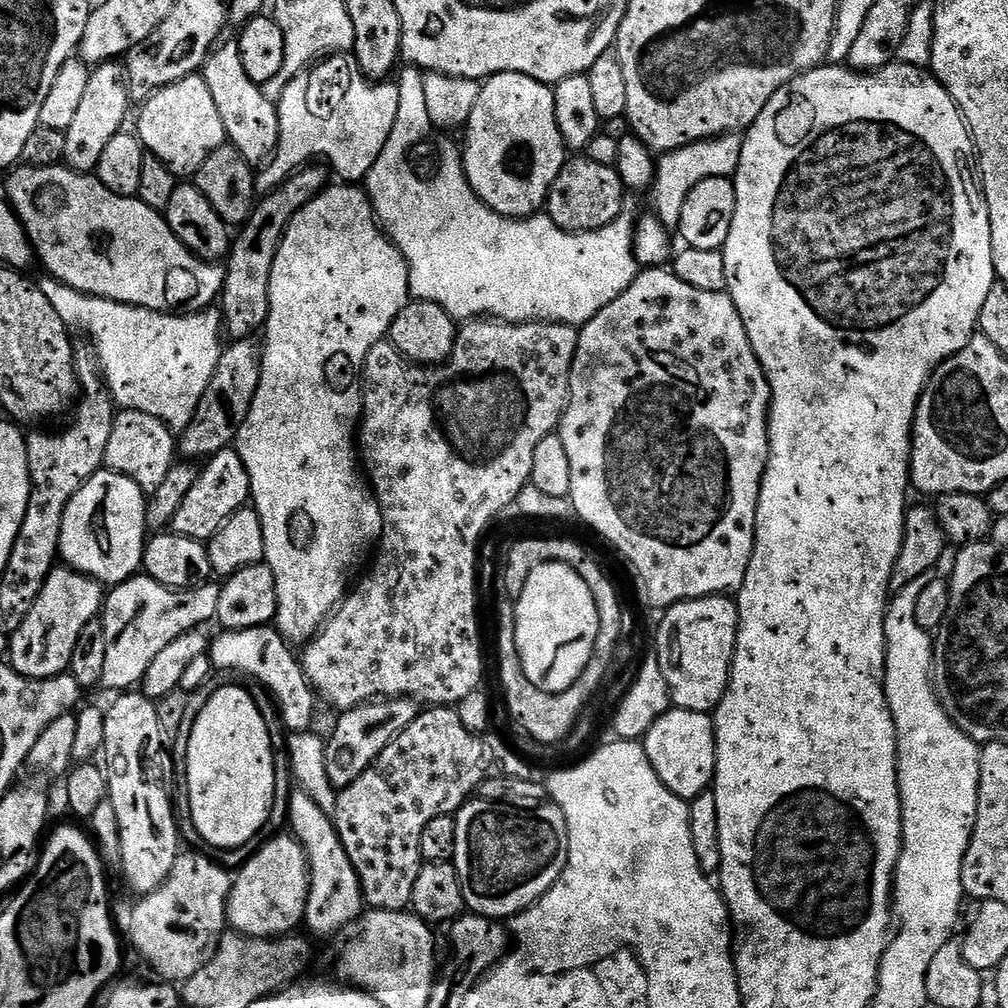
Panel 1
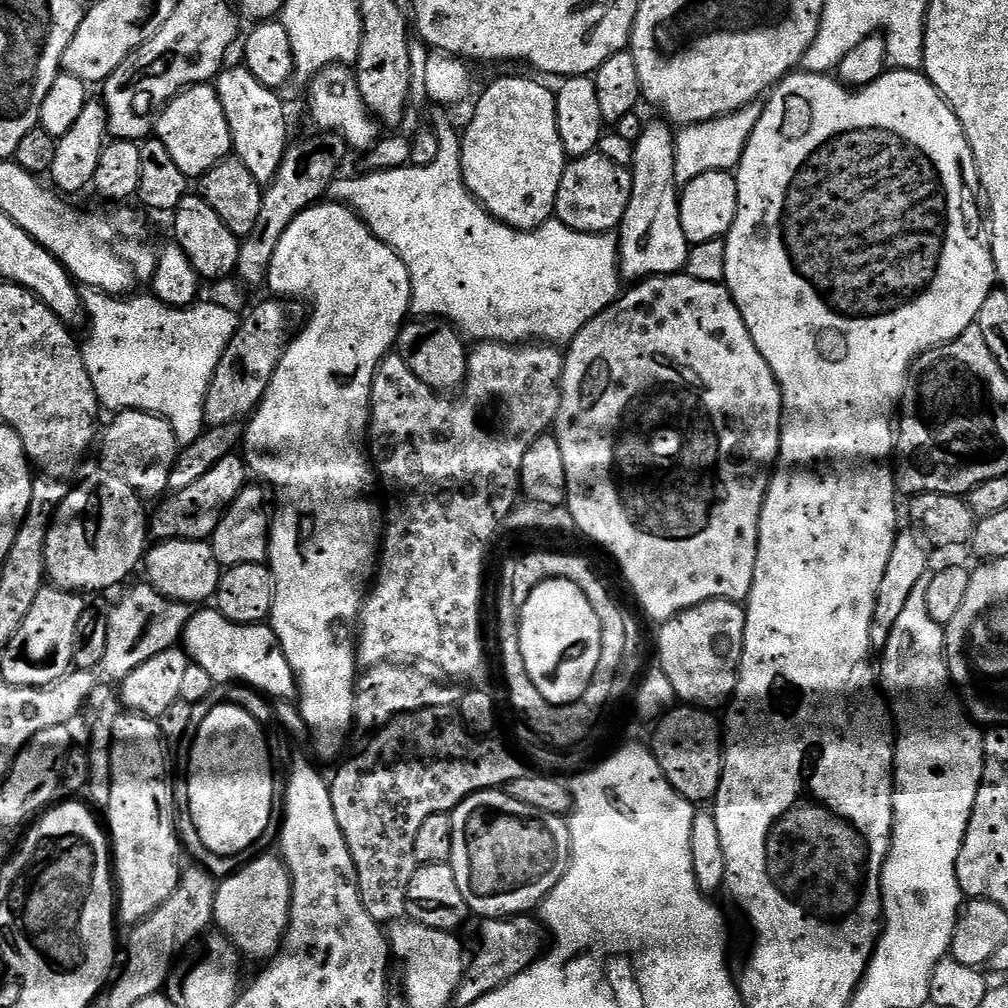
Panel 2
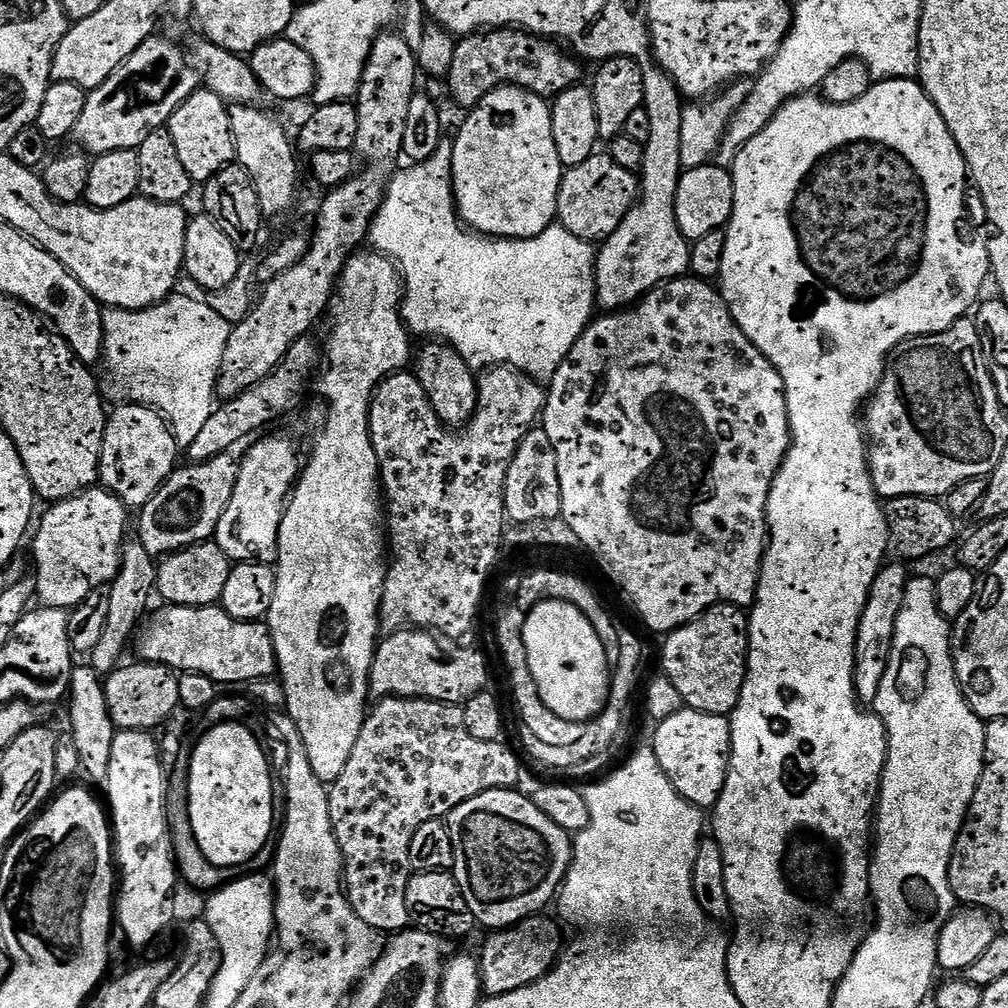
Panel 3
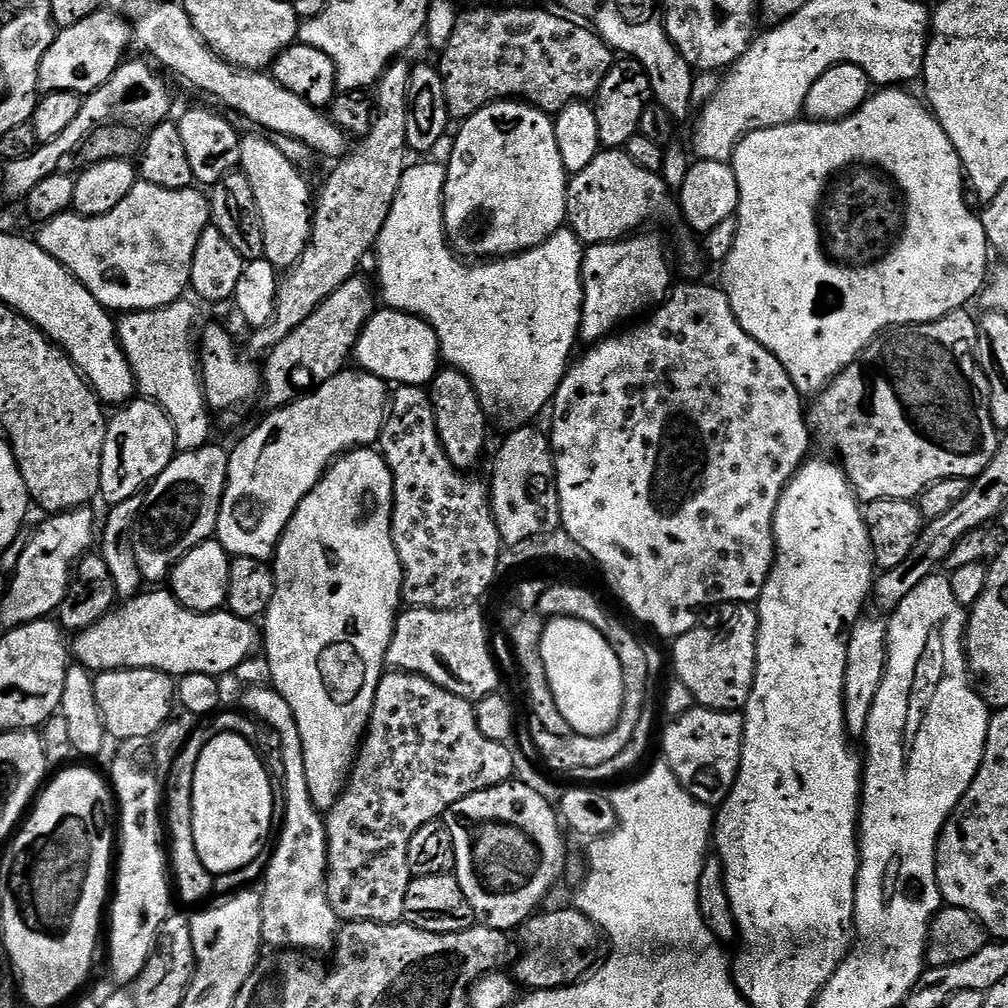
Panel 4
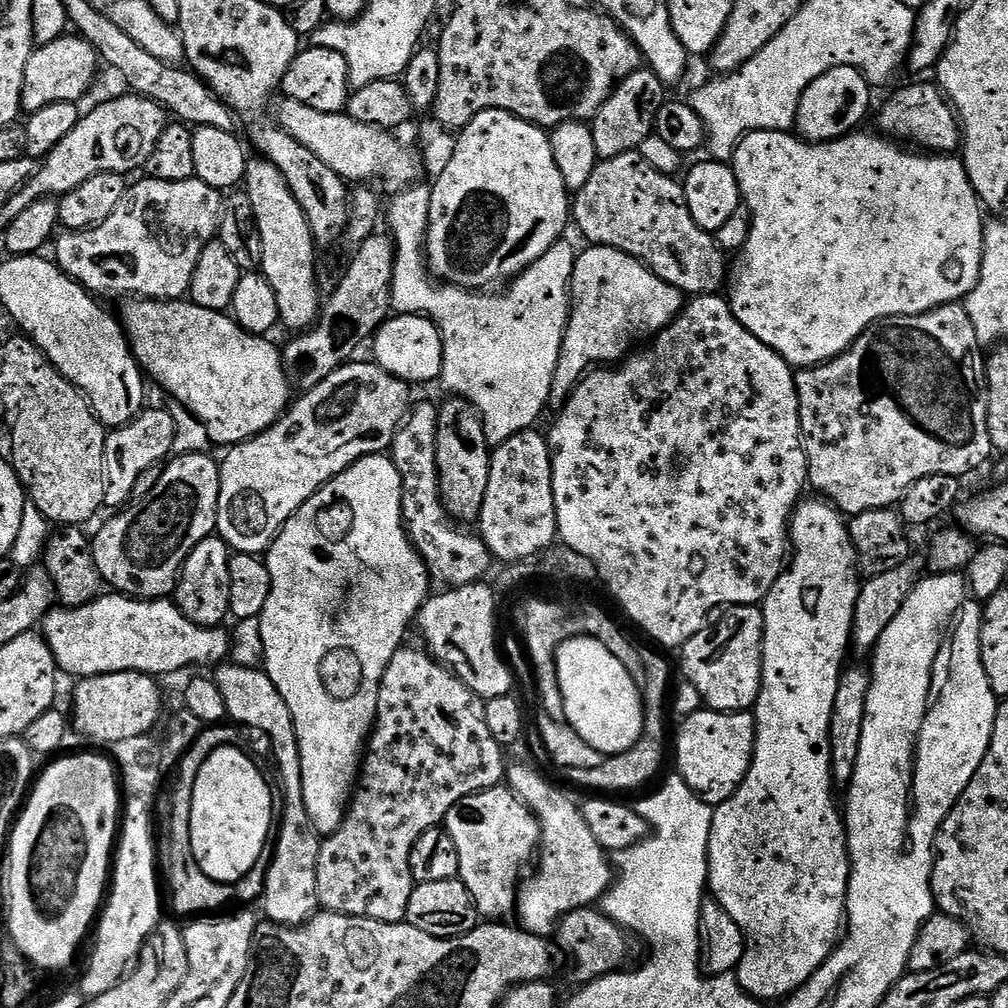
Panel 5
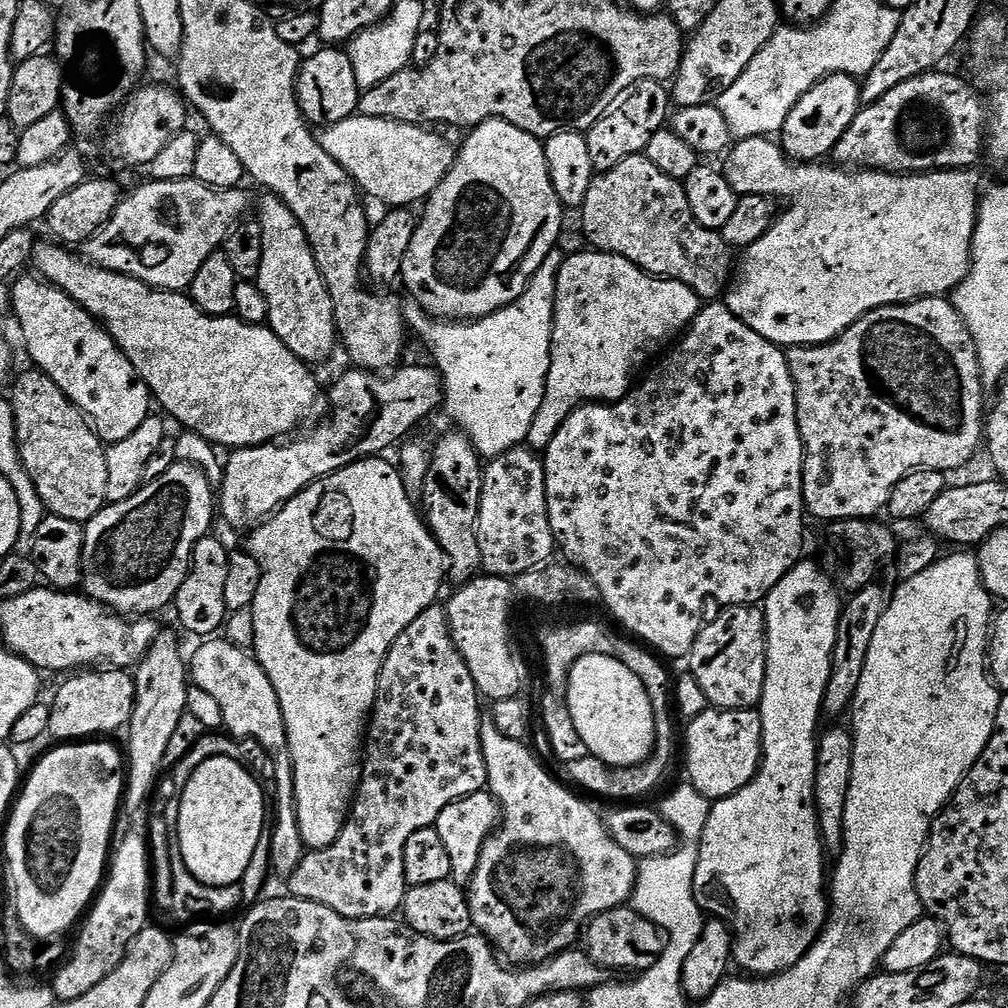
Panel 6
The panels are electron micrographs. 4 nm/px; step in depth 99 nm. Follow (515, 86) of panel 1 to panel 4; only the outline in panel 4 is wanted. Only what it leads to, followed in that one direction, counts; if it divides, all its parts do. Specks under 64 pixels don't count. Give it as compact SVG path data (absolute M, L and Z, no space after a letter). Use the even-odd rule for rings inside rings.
M498 100L495 104L488 104L484 108L469 116L467 120L459 125L460 133L456 136L456 141L452 144L452 157L446 160L446 182L444 183L444 235L455 255L461 258L503 258L506 256L514 256L521 252L528 252L532 248L536 248L539 244L544 244L554 233L561 231L565 227L568 218L568 182L570 174L562 166L562 156L558 154L558 140L556 138L556 126L553 117L547 112L543 112L541 108L535 108L533 104L525 104L523 100Z

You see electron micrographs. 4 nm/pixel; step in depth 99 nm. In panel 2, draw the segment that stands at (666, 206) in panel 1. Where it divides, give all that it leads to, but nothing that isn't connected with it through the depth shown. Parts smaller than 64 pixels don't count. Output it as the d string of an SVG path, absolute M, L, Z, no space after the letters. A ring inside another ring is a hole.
M757 102L742 106L742 110L731 112L725 116L719 116L713 120L707 120L701 124L689 124L681 127L675 133L676 149L674 150L674 174L677 185L683 186L690 183L694 178L711 172L727 172L735 170L740 166L740 159L750 142L750 134L754 134L754 126L758 126L758 118L762 118L764 104Z

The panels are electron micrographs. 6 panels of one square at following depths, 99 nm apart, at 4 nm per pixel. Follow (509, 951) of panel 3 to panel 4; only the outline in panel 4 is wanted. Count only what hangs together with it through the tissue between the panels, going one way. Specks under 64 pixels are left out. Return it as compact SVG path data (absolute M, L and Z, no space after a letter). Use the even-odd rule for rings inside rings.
M575 906L543 912L529 916L518 929L520 957L516 960L514 979L517 985L524 987L525 984L528 990L567 988L593 967L592 955L596 952L598 929Z

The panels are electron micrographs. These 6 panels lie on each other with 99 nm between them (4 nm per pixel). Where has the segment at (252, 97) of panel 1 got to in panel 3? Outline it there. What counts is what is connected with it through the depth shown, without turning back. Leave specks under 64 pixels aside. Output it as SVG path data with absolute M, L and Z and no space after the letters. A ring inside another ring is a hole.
M233 104L228 113L234 134L236 160L250 174L258 190L261 213L280 216L290 211L296 200L296 183L300 180L300 172L296 169L298 152L293 141L292 144L288 141L287 130L256 104Z

